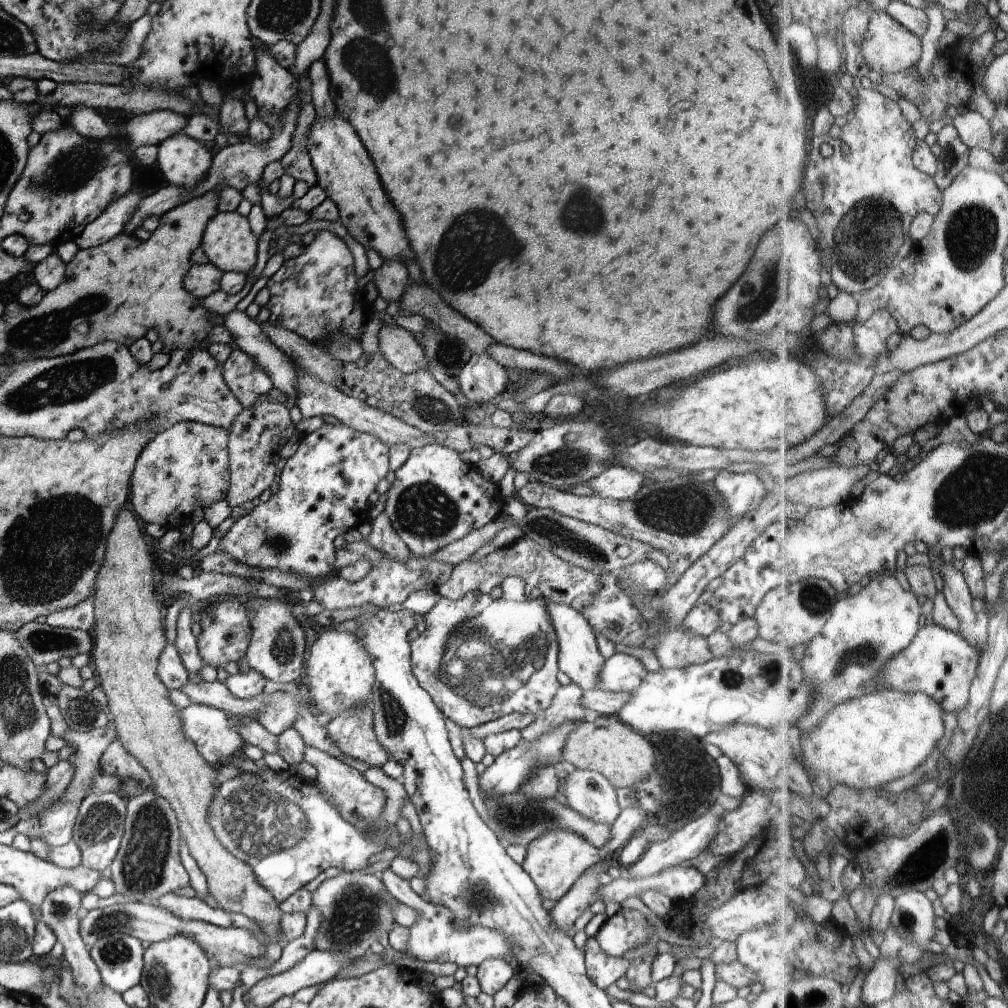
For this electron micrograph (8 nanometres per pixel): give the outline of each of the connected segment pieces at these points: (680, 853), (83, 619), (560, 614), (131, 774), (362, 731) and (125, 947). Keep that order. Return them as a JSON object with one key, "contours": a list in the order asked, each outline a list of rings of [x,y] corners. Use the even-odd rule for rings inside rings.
{"contours":[[[[714,807],[694,822],[683,826],[679,834],[662,843],[652,843],[641,856],[642,860],[638,864],[634,863],[632,872],[638,870],[638,874],[650,876],[664,868],[688,865],[689,861],[707,850],[721,818],[719,808]]],[[[93,597],[84,599],[75,607],[64,609],[58,613],[48,615],[46,623],[65,629],[82,629],[84,632],[92,633],[95,622],[95,609]]],[[[546,600],[546,606],[551,613],[550,618],[559,642],[557,658],[559,670],[567,674],[583,691],[599,688],[600,673],[606,659],[599,651],[594,628],[581,610],[575,609],[572,605]]],[[[115,740],[108,746],[99,761],[102,772],[114,774],[122,781],[134,778],[144,788],[149,788],[153,784],[149,772],[139,764],[136,758],[118,740]]],[[[371,706],[352,707],[346,714],[333,718],[326,726],[328,736],[343,752],[343,755],[365,762],[369,767],[382,767],[390,759],[390,754],[378,742],[373,725]]],[[[128,933],[104,935],[90,950],[103,984],[120,994],[140,985],[144,953],[141,940]]]]}

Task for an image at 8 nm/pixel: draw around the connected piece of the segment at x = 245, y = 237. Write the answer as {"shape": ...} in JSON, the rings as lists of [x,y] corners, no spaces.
{"shape":[[[218,211],[206,225],[201,248],[208,260],[221,271],[248,273],[256,264],[257,236],[252,233],[248,219],[237,211]]]}

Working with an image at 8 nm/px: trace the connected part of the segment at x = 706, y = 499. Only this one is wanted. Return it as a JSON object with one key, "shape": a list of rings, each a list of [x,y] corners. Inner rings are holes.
{"shape":[[[679,477],[678,480],[671,482],[650,482],[639,490],[637,496],[628,500],[605,499],[598,495],[577,496],[570,493],[570,490],[558,490],[552,485],[529,480],[519,491],[516,496],[531,507],[546,507],[554,509],[560,514],[593,524],[600,525],[609,531],[630,537],[640,542],[649,544],[652,548],[658,548],[669,556],[669,560],[673,563],[679,558],[686,558],[690,564],[698,560],[705,552],[708,552],[712,545],[720,540],[721,536],[731,527],[731,519],[726,512],[724,504],[722,504],[721,494],[715,489],[714,482],[707,481],[705,483],[696,482],[696,480],[687,477]]]}

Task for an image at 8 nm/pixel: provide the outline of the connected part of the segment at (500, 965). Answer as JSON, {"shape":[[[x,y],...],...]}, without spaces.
{"shape":[[[490,958],[478,966],[477,979],[486,994],[495,995],[516,973],[518,966],[505,958]]]}

